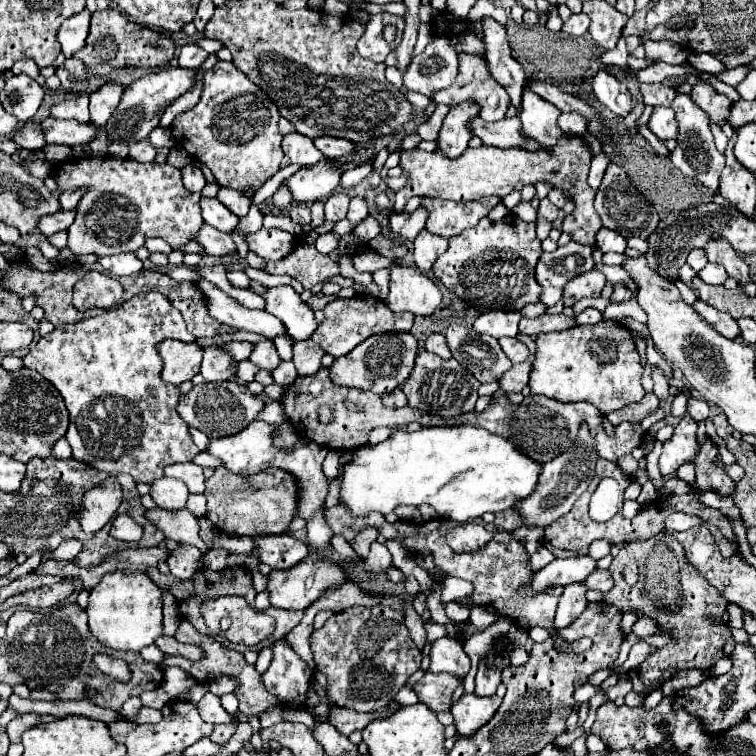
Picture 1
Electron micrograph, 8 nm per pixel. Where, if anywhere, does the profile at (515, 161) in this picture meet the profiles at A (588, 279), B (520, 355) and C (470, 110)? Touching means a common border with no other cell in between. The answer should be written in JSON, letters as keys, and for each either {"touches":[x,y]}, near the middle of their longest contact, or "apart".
{"A":"apart","B":"apart","C":{"touches":[449,156]}}

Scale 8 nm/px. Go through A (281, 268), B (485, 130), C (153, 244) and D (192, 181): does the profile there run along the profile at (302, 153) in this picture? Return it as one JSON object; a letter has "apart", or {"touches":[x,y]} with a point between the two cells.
{"A":"apart","B":"apart","C":"apart","D":"apart"}

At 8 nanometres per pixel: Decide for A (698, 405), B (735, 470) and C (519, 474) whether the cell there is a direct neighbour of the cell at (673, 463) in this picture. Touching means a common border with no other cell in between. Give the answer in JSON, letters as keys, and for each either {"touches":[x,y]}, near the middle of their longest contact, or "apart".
{"A":{"touches":[692,418]},"B":"apart","C":"apart"}

